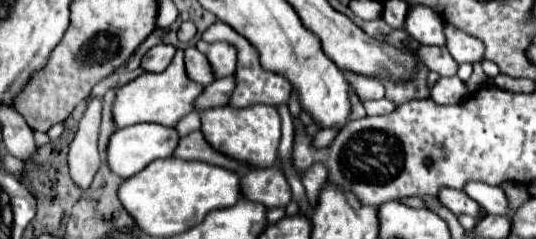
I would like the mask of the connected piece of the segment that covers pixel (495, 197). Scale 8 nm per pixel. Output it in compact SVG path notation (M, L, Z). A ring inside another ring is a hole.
M469 182L463 186L463 192L481 204L487 214L509 214L509 210L505 210L505 194L497 190L497 186L489 186L485 182Z

